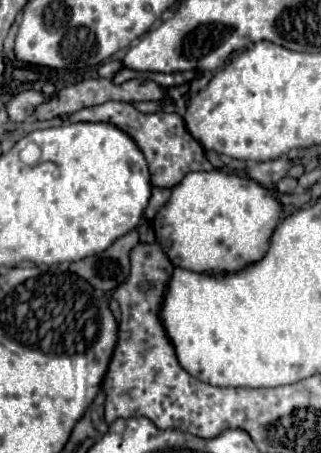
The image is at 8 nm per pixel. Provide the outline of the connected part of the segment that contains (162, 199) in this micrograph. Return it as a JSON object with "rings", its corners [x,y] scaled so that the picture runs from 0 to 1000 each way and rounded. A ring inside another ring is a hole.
{"rings":[[[477,415],[477,428],[470,428],[470,442],[458,450],[458,464],[452,464],[452,477],[464,486],[483,481],[483,472],[495,468],[495,459],[526,442],[533,433],[533,419],[514,419],[514,415]]]}

